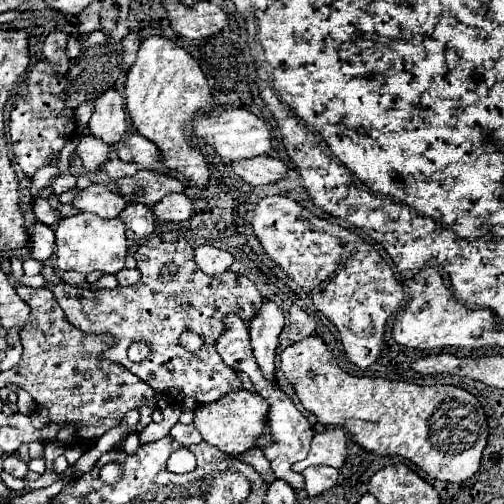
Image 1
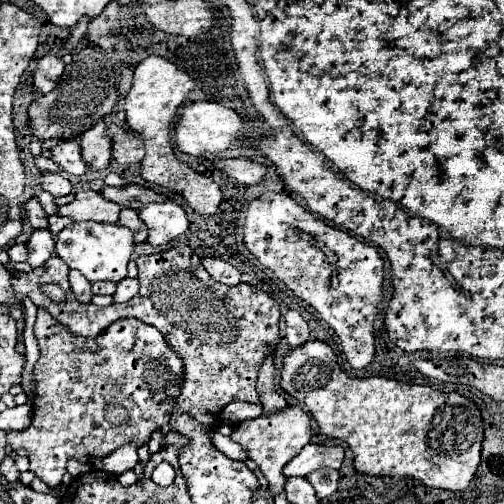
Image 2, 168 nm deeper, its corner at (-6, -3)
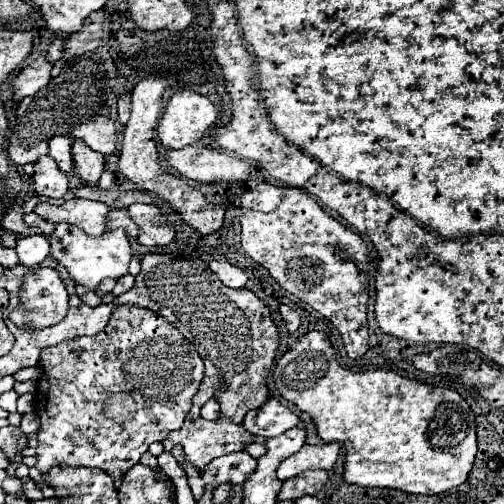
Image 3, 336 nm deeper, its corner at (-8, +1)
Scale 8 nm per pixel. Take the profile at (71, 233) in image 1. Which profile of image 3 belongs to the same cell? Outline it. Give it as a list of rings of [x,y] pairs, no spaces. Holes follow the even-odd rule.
[[[60,222],[56,224],[52,236],[50,236],[50,254],[52,258],[68,270],[68,276],[76,282],[86,286],[88,290],[94,290],[104,278],[122,278],[128,274],[128,262],[132,258],[132,248],[128,242],[128,236],[120,230],[116,232],[104,232],[98,238],[88,236],[86,232],[80,232],[80,228]]]

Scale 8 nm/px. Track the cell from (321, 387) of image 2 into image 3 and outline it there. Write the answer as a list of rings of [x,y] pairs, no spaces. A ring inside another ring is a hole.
[[[306,332],[288,352],[284,352],[284,356],[276,362],[274,366],[274,372],[272,372],[272,378],[274,378],[274,384],[280,392],[280,396],[288,402],[292,402],[300,412],[306,412],[314,426],[316,426],[316,432],[318,436],[324,440],[324,442],[338,442],[342,448],[344,448],[344,480],[348,484],[356,484],[360,488],[394,488],[394,490],[402,490],[402,492],[408,492],[408,494],[424,494],[424,496],[432,496],[432,494],[440,494],[440,492],[446,492],[450,488],[456,488],[460,486],[466,478],[468,478],[468,472],[472,470],[472,464],[474,464],[474,456],[476,456],[476,422],[474,422],[474,414],[468,406],[468,402],[454,390],[450,388],[434,388],[430,384],[422,384],[422,382],[416,382],[416,380],[408,380],[392,370],[372,370],[372,372],[352,372],[347,368],[344,368],[338,364],[338,358],[336,358],[336,352],[328,340],[328,336],[324,332]]]

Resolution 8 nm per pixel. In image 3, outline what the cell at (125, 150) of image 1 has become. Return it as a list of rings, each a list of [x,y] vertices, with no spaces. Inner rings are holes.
[[[94,116],[88,124],[80,124],[72,132],[66,134],[68,138],[84,140],[92,150],[100,154],[114,154],[116,152],[116,126],[106,116]]]

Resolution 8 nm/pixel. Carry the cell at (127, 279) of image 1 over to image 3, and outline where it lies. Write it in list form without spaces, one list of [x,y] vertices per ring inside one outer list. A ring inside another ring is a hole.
[[[126,274],[126,276],[122,276],[122,278],[116,282],[112,294],[114,294],[114,296],[120,296],[120,294],[128,292],[132,286],[134,286],[134,276],[132,276],[132,274]]]

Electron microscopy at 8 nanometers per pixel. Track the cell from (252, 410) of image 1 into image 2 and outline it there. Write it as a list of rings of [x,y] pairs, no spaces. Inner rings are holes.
[[[286,406],[280,412],[270,412],[270,414],[262,414],[258,418],[252,420],[242,420],[236,426],[232,426],[232,434],[230,438],[240,444],[248,458],[252,458],[260,472],[264,474],[264,478],[268,480],[270,492],[272,496],[276,496],[278,492],[284,490],[284,474],[282,468],[286,466],[286,462],[290,462],[290,458],[294,458],[312,438],[312,430],[310,430],[310,418],[306,416],[306,412],[302,412],[302,408],[298,406]]]

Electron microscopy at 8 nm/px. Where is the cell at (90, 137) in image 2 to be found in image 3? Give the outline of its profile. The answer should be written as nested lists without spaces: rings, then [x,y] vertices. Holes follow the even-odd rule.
[[[74,140],[74,144],[72,144],[72,160],[74,160],[76,174],[88,186],[94,188],[98,178],[104,172],[104,156],[100,152],[94,152],[92,148],[88,148],[82,140]]]

